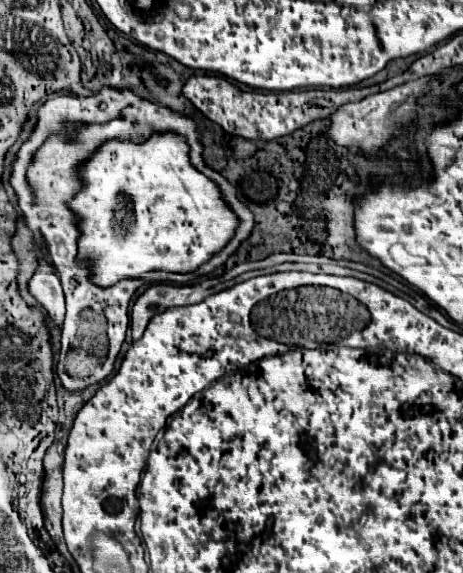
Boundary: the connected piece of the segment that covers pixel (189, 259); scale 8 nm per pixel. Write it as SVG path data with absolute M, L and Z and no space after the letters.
M170 130L162 134L150 134L142 142L128 138L106 140L86 162L78 166L78 176L82 188L68 202L68 208L78 216L80 238L76 258L86 264L90 282L96 282L96 286L102 288L114 286L120 282L120 278L140 278L142 274L154 270L178 274L194 272L212 256L220 254L240 226L240 218L222 198L220 186L192 166L186 138Z

